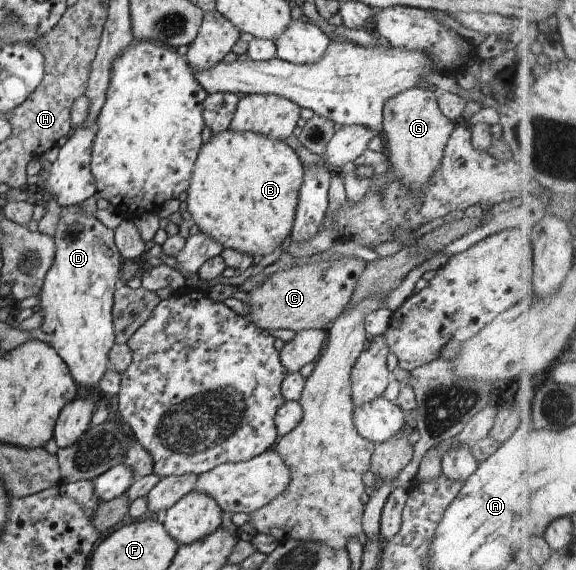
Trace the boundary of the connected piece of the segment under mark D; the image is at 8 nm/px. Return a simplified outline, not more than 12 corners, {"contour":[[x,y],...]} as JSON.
{"contour":[[61,209],[30,333],[80,390],[115,345],[115,231]]}

